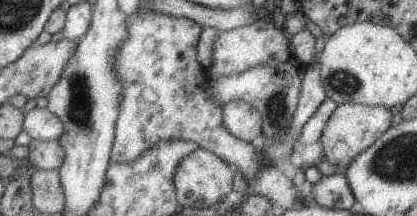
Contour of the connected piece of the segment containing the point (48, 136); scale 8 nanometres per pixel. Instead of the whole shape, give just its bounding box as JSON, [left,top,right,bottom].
[22,107,64,140]

